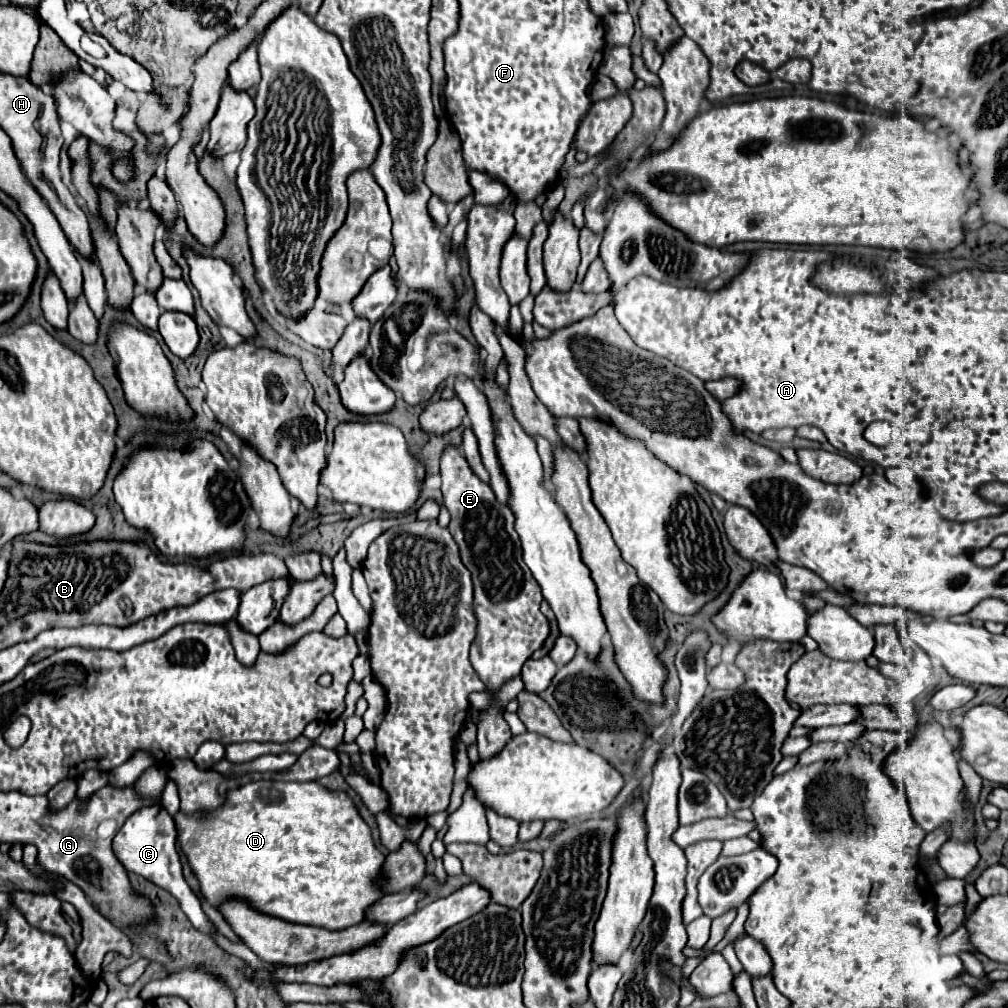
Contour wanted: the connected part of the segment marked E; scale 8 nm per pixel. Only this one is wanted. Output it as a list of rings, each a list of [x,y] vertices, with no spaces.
[[[447,445],[441,455],[441,493],[443,493],[443,505],[451,513],[449,533],[453,533],[453,539],[459,545],[461,561],[469,569],[473,579],[473,613],[477,617],[477,637],[471,643],[471,665],[477,671],[479,679],[485,683],[485,693],[495,695],[505,683],[515,679],[521,673],[523,663],[533,655],[533,651],[541,649],[545,639],[549,637],[549,621],[539,611],[539,603],[543,601],[541,587],[537,585],[535,577],[531,575],[529,567],[523,561],[521,541],[515,531],[515,517],[513,511],[505,505],[501,505],[495,499],[493,489],[489,483],[481,481],[465,461],[461,453],[461,445]]]

